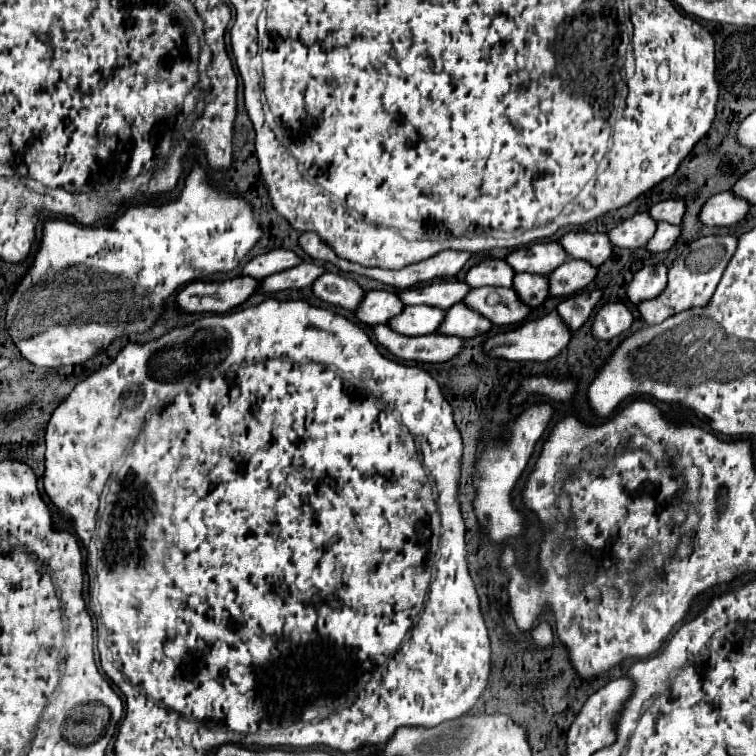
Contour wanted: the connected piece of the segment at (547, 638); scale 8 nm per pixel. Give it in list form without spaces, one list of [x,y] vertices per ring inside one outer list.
[[[542,622],[538,628],[534,628],[534,630],[532,630],[532,638],[534,638],[534,642],[536,642],[538,646],[548,646],[548,644],[552,644],[552,628],[550,628],[550,624]]]

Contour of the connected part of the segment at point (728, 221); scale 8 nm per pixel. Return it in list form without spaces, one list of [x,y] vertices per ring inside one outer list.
[[[734,192],[714,194],[700,212],[700,222],[706,226],[732,226],[748,214],[750,204],[744,198],[736,198]]]

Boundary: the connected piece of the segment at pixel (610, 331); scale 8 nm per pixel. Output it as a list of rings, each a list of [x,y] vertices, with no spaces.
[[[608,302],[604,304],[592,324],[592,334],[598,340],[612,340],[626,332],[634,322],[632,312],[622,302]]]

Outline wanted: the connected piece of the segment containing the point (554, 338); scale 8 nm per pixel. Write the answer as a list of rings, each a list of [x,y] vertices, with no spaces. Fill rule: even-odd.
[[[552,312],[548,316],[536,318],[536,320],[528,320],[524,324],[520,324],[518,328],[510,330],[510,332],[502,332],[492,336],[484,350],[490,356],[498,356],[498,358],[506,358],[506,360],[536,360],[536,362],[546,362],[552,360],[554,356],[558,356],[570,342],[572,338],[572,330],[560,320],[558,312]]]

